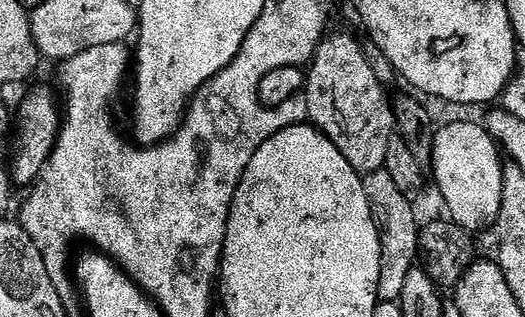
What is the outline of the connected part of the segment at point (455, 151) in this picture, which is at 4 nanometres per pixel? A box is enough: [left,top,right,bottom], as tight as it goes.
[432,120,504,234]

